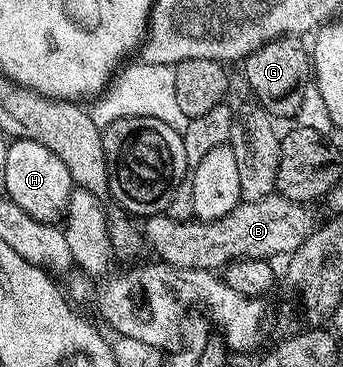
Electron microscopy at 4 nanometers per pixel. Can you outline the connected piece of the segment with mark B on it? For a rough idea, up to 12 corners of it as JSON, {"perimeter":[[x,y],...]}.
{"perimeter":[[280,195],[215,220],[145,217],[142,236],[174,268],[289,257],[313,207]]}

